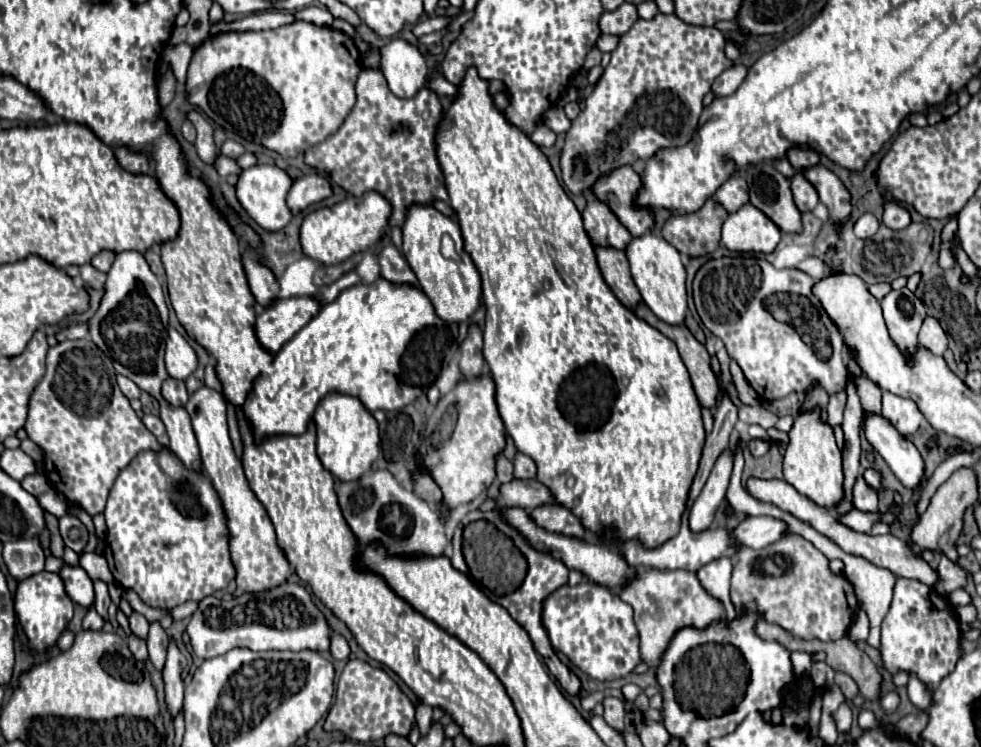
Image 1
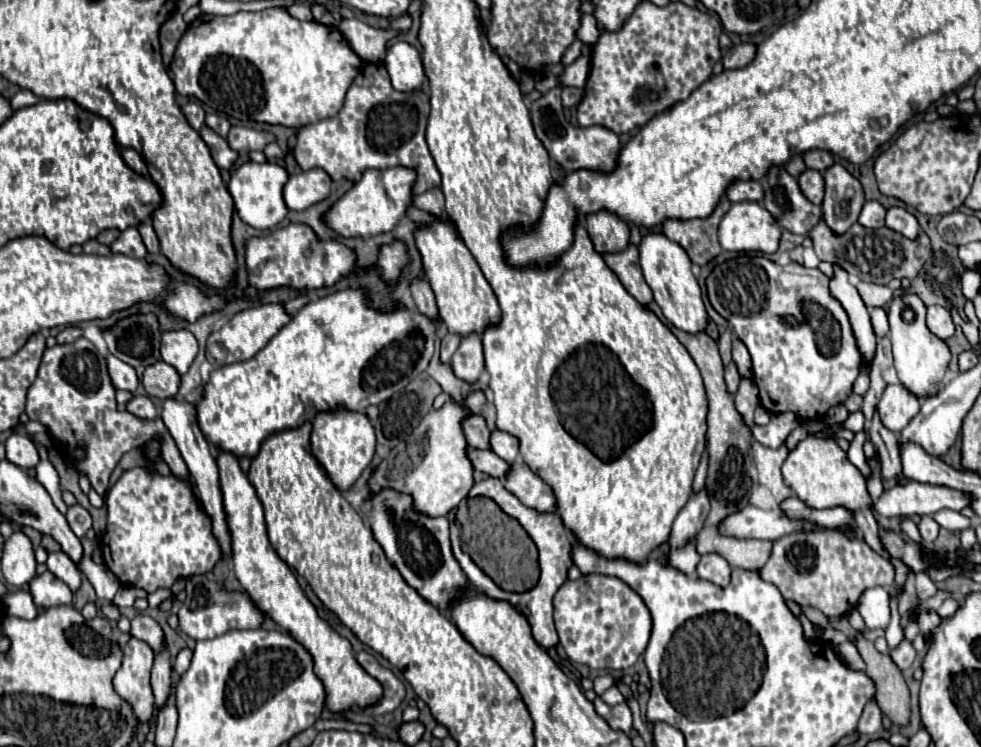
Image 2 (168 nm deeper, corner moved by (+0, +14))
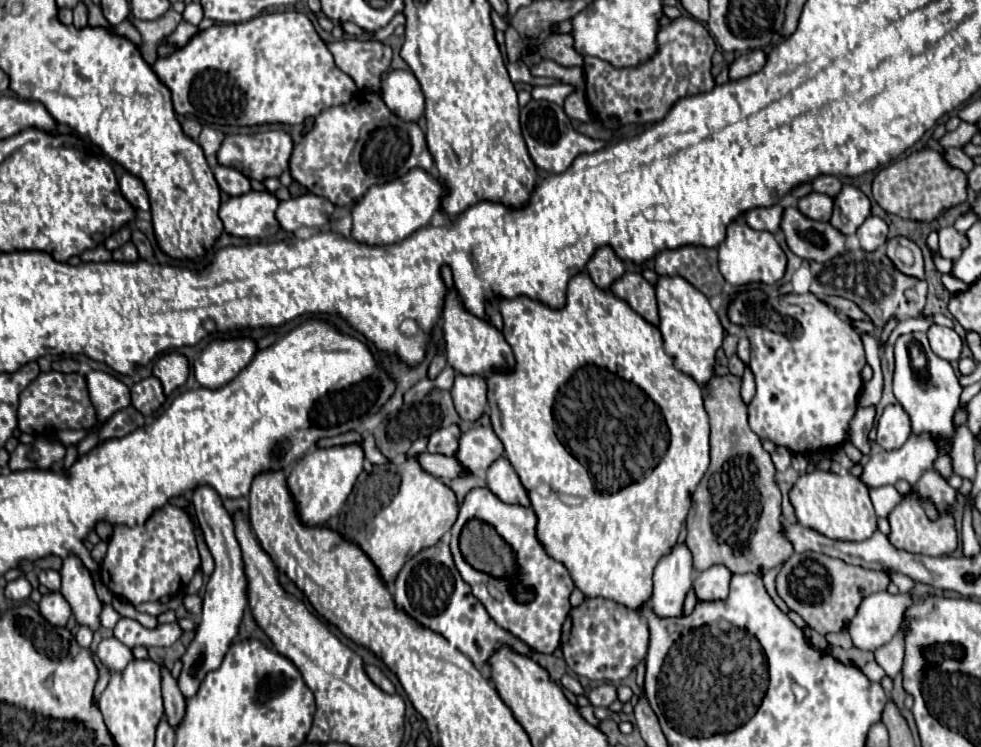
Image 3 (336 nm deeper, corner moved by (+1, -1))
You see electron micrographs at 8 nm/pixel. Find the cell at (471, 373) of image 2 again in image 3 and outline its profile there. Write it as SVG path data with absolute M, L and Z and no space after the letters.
M457 374L451 394L453 394L457 414L465 424L477 422L481 418L481 414L485 412L485 406L487 406L485 378Z

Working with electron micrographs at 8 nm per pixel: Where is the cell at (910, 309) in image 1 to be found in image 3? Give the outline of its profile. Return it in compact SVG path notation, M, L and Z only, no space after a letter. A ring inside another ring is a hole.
M913 332L913 334L905 334L899 336L895 342L895 376L893 376L893 392L895 398L901 402L901 406L905 408L905 412L911 418L911 430L913 434L929 434L935 440L935 446L939 448L939 456L935 460L935 472L941 474L945 480L953 476L953 464L951 464L951 444L955 438L955 424L953 424L953 414L959 406L959 396L961 396L961 384L955 376L951 364L943 358L939 358L937 354L933 354L933 350L929 348L927 336L923 332ZM913 344L919 344L921 352L927 358L927 376L929 380L919 380L911 368L911 358L909 358L909 348Z

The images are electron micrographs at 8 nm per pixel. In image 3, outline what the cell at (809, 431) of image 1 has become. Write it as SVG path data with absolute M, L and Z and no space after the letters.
M809 472L799 476L797 484L791 490L791 504L799 522L805 528L817 530L819 534L831 540L849 540L861 542L867 540L877 530L877 516L869 500L869 488L849 472Z

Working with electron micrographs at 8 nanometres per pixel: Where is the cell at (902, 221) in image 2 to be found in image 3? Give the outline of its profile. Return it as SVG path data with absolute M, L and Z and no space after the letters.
M893 238L887 242L887 256L905 276L917 280L923 278L923 254L915 242L907 238Z

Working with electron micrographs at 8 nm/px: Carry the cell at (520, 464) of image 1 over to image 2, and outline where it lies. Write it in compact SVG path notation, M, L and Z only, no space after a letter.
M492 431L490 445L492 445L492 451L494 451L498 457L502 457L504 461L512 463L512 461L518 459L518 441L516 441L516 437L512 437L510 433Z

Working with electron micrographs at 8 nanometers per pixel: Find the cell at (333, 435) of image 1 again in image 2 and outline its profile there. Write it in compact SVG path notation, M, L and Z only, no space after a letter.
M342 405L330 411L320 411L312 421L312 453L326 469L328 477L338 489L348 489L360 477L360 473L370 465L376 449L374 427L366 413L346 411Z

